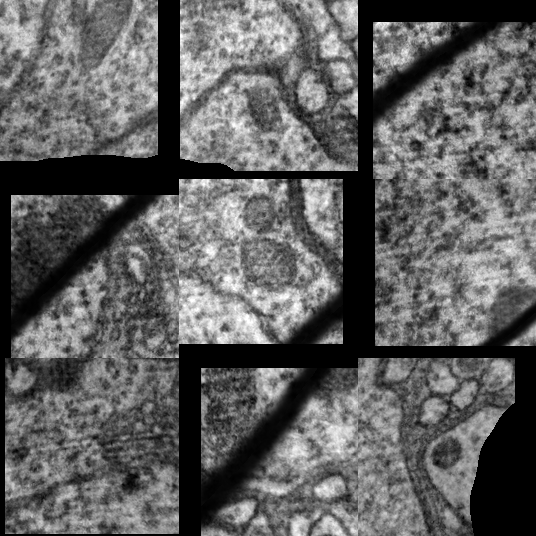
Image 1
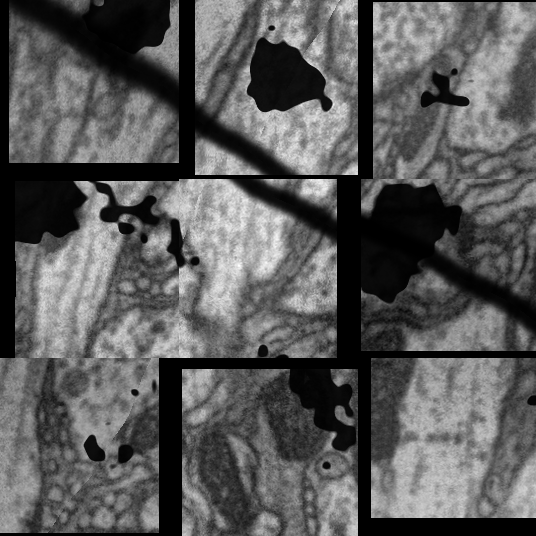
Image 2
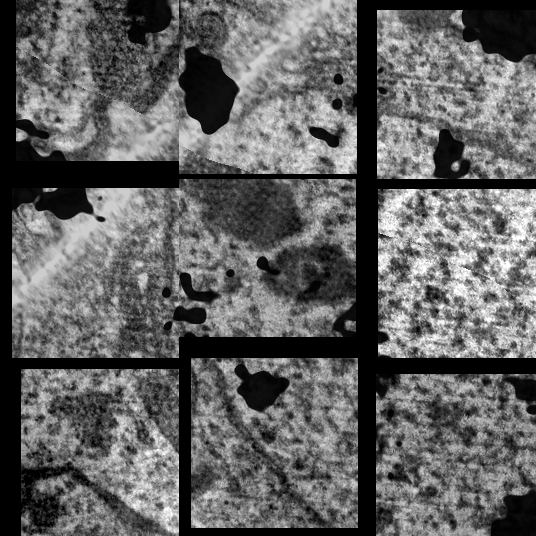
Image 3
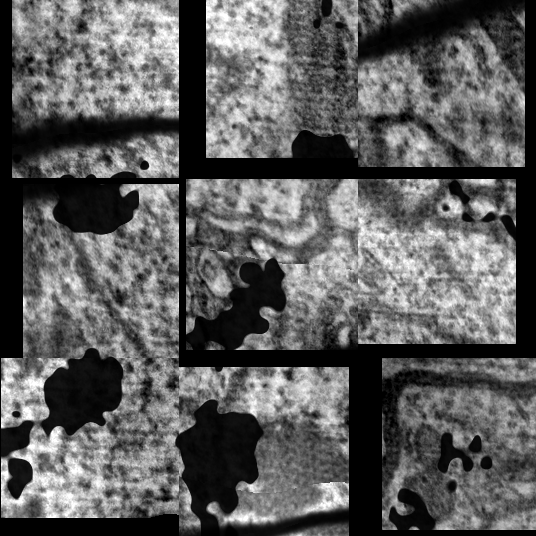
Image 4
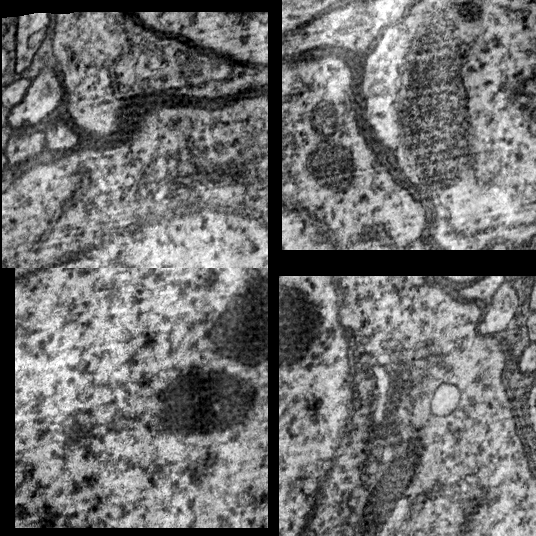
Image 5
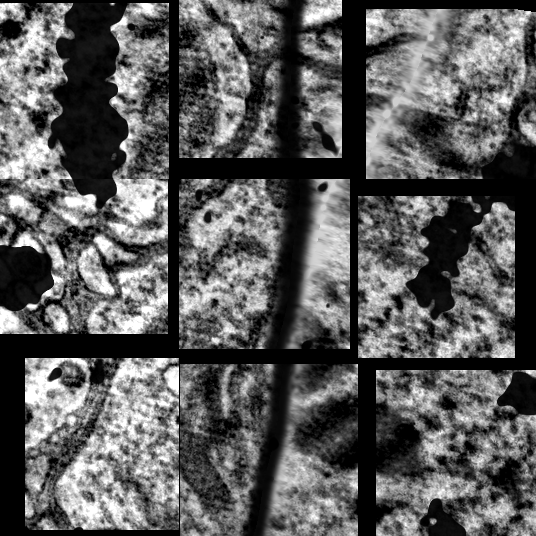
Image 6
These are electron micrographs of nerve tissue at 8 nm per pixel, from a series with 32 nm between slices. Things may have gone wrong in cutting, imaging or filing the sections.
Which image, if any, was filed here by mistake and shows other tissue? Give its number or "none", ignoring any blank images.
2

